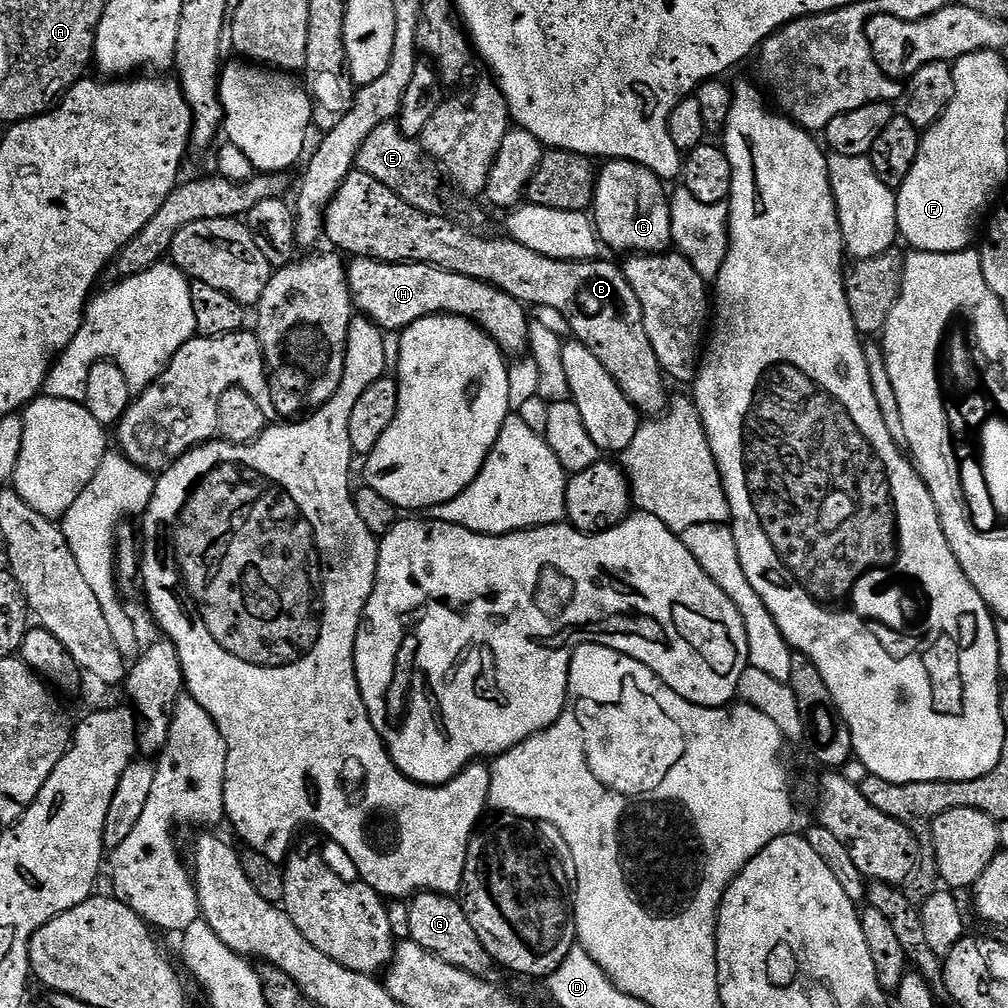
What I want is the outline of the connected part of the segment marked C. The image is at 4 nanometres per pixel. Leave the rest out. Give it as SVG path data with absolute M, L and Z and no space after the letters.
M608 160L605 168L599 169L596 178L596 199L594 201L594 223L596 234L605 249L613 248L623 254L647 254L666 252L673 247L672 223L670 222L670 192L665 181L658 179L650 170L629 160Z

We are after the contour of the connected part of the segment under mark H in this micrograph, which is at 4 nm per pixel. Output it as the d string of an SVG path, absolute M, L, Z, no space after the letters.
M356 258L351 263L347 265L348 289L352 295L355 311L359 315L373 320L385 333L399 334L414 322L427 316L441 314L461 316L474 321L504 351L505 357L516 358L529 351L529 309L525 305L519 304L514 298L510 298L510 294L495 288L493 284L487 284L474 278L466 278L466 274L454 274L450 270L435 268L432 264L383 264L380 260L367 258Z

